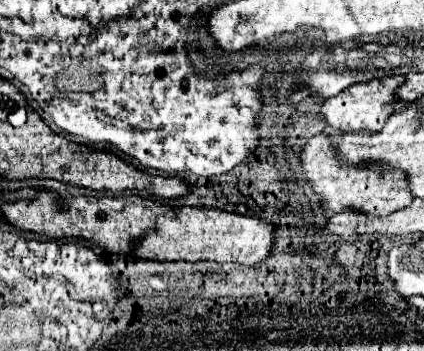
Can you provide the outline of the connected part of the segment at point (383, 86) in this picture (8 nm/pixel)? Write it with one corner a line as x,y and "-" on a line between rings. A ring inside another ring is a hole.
401,75
397,77
383,77
383,79
371,79
365,83
355,83
341,91
341,95
335,95
331,99
325,99
321,103
321,115
325,121
333,127
341,129
355,129
355,131
377,131
383,129
387,117
389,117
389,105
395,101
395,89
403,83
405,79

